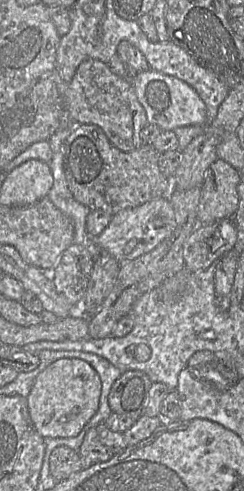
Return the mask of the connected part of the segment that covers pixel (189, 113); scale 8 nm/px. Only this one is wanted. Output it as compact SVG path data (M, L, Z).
M115 54L108 63L110 70L126 79L133 86L137 99L143 106L149 124L157 125L161 131L168 131L182 126L208 126L206 105L198 93L186 82L149 69L135 76L129 76L127 70Z

